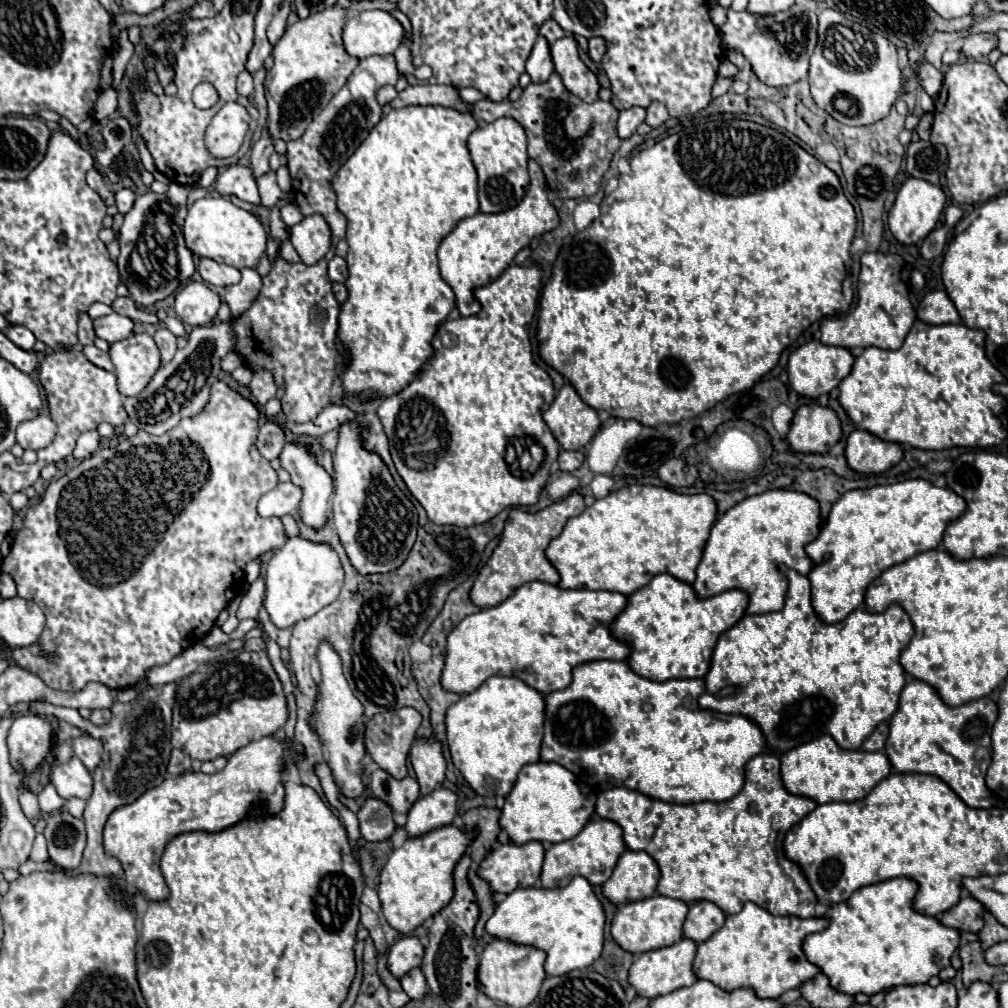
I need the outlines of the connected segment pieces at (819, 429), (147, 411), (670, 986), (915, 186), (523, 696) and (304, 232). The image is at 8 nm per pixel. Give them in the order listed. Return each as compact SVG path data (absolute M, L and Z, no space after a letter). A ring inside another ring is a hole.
M806 404L796 410L786 438L794 452L824 454L842 438L842 424L832 408Z
M214 322L210 326L194 328L188 334L186 348L178 350L168 364L162 364L162 368L154 374L154 378L142 392L138 396L124 398L124 406L130 420L140 430L146 430L148 434L154 436L162 436L172 426L176 426L180 418L198 414L208 402L210 386L218 380L220 358L226 356L232 348L234 336L230 322Z
M682 938L680 942L676 942L672 946L638 954L634 964L632 964L632 968L630 968L628 980L636 988L638 996L644 996L644 998L652 1000L656 996L662 996L662 994L674 992L678 988L690 986L690 984L694 984L698 980L694 970L692 970L694 956L696 956L696 942L690 940L690 938Z
M906 178L906 182L900 186L896 194L896 202L888 212L888 226L894 238L902 244L914 244L918 240L924 240L936 226L942 210L946 204L946 194L940 186L930 184L922 178Z
M490 676L478 690L464 694L446 712L452 762L482 796L508 796L524 764L540 760L546 698L516 676Z
M308 216L290 228L290 242L304 264L316 264L330 248L330 228L322 216Z

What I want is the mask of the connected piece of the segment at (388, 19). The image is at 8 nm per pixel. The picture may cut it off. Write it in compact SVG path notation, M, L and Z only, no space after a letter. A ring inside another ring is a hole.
M366 10L352 14L342 30L342 42L350 56L362 60L368 56L388 56L402 42L402 24L384 10Z

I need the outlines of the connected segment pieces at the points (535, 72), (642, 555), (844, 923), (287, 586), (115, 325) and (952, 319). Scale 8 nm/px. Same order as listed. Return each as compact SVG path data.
M538 36L534 48L532 48L532 54L526 62L526 72L528 76L532 78L534 84L540 84L540 82L546 82L550 78L550 74L554 72L554 62L550 58L550 50L548 50L548 42Z
M626 486L604 498L598 498L580 516L570 518L558 538L546 548L548 560L560 574L560 588L612 590L624 596L646 586L656 574L668 572L682 582L696 580L696 568L702 558L710 528L718 518L718 506L708 494L680 494L664 486Z
M904 876L856 890L846 902L840 902L826 912L826 916L830 918L826 930L810 934L804 940L806 958L830 978L832 988L846 994L862 992L872 996L886 988L928 982L932 976L938 976L942 968L950 966L950 958L960 946L960 932L954 932L954 928L946 928L944 924L938 924L938 918L934 916L916 912L914 908L916 892L918 892L918 884L912 878L904 878Z
M300 536L286 540L284 546L280 546L278 550L274 550L268 566L266 566L266 600L264 600L264 608L270 616L270 620L274 622L276 628L284 630L294 626L300 620L306 620L310 616L314 616L318 610L322 610L326 604L330 604L332 600L336 600L340 588L344 582L344 570L340 566L338 556L334 554L334 550L328 544L312 544Z
M112 312L110 316L94 320L94 330L96 330L98 338L106 340L108 344L114 344L114 342L126 340L134 334L134 322L126 316Z
M944 290L930 292L918 306L918 318L928 324L958 324L962 322L954 302Z

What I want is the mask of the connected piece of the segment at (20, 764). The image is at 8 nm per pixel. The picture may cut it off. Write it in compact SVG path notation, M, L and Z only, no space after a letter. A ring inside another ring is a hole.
M30 712L14 720L8 732L8 748L10 748L10 762L16 770L24 774L34 772L40 762L48 756L52 742L52 726L40 718L38 714Z

